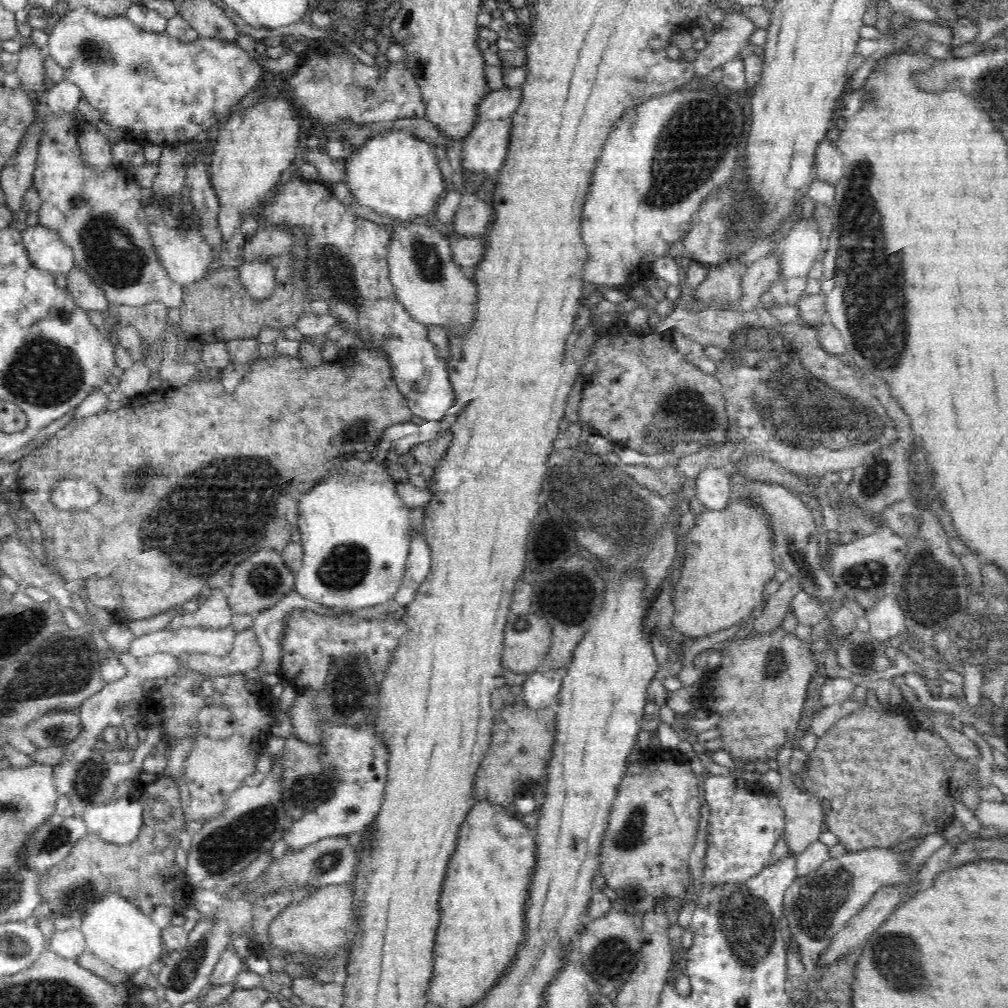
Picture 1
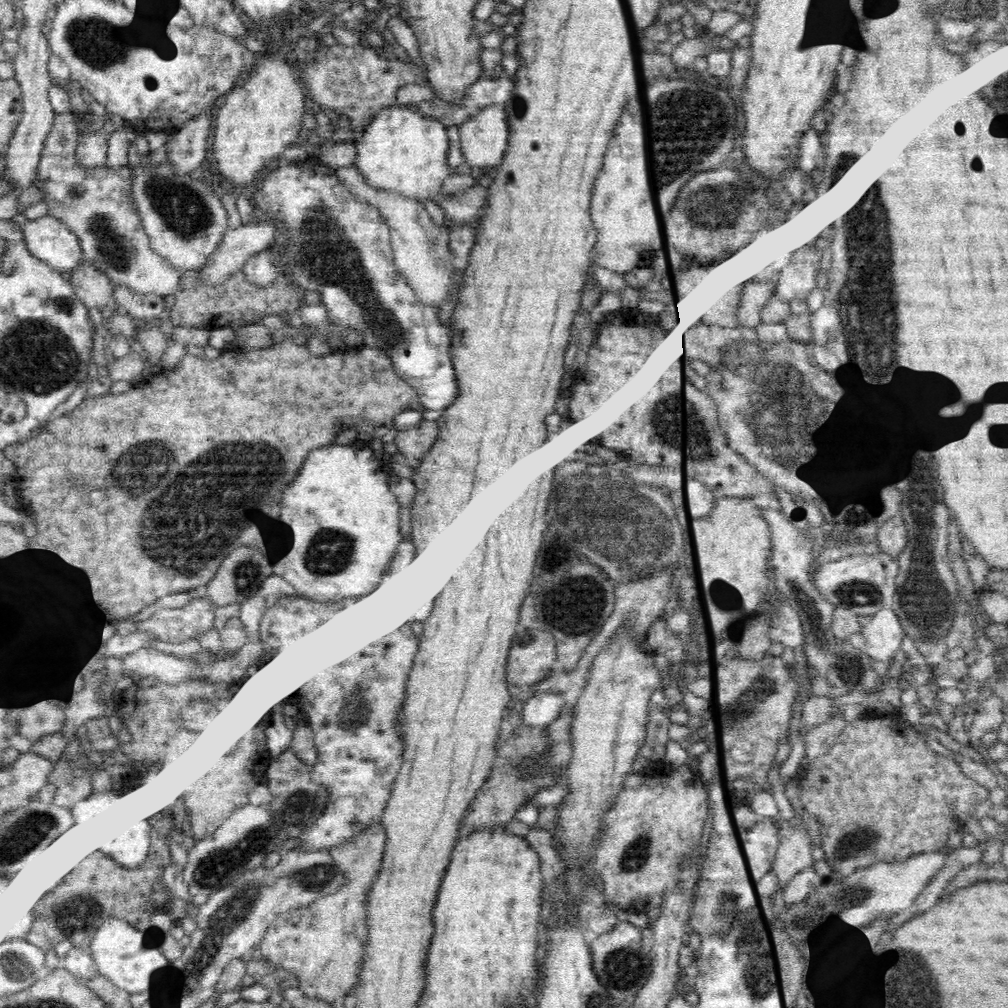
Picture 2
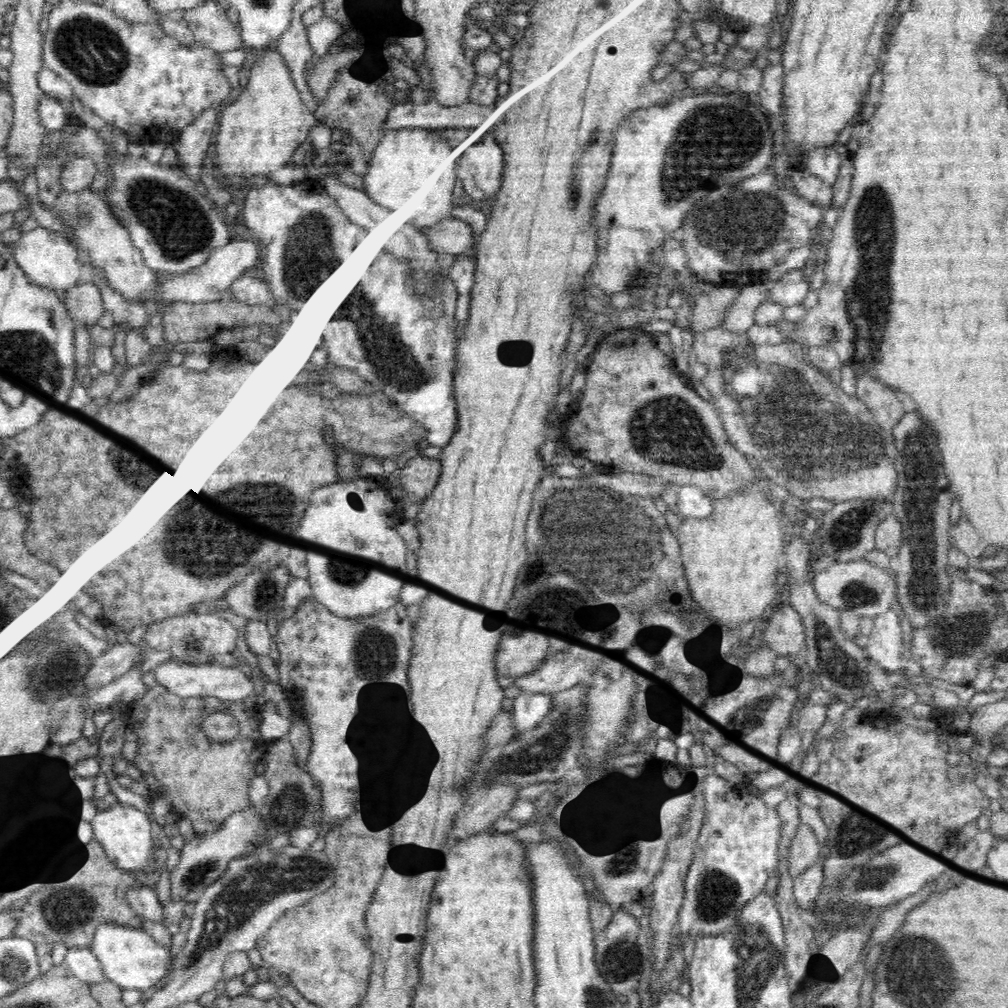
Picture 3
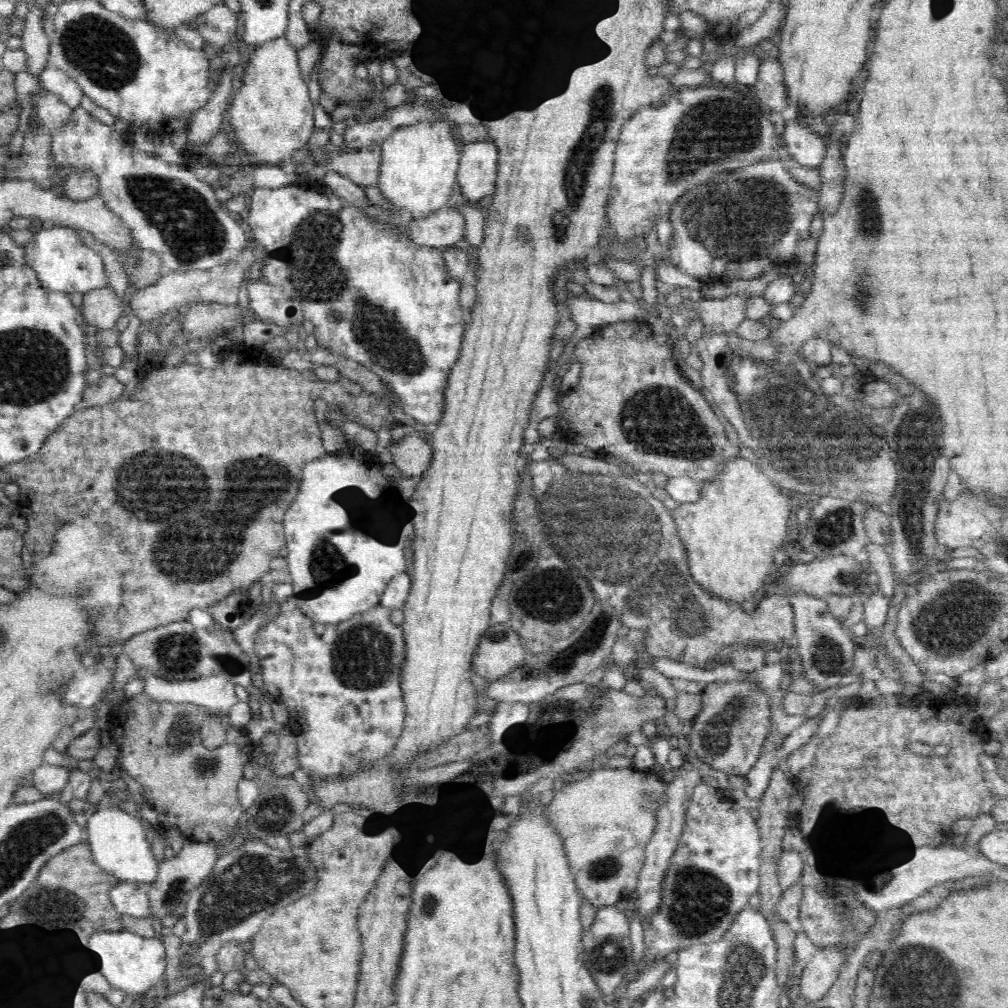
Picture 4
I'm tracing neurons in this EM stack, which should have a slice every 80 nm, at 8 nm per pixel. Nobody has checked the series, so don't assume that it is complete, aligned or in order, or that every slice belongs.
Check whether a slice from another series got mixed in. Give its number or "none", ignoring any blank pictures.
none

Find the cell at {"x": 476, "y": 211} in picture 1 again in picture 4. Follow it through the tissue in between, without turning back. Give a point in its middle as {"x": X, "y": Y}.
{"x": 443, "y": 229}

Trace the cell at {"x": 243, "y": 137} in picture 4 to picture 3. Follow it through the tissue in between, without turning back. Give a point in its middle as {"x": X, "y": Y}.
{"x": 257, "y": 135}

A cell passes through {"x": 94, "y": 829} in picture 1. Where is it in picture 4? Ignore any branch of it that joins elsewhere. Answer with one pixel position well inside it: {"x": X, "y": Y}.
{"x": 118, "y": 842}

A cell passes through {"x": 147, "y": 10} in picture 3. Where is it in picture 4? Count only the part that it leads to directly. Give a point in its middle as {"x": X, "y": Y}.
{"x": 127, "y": 1}

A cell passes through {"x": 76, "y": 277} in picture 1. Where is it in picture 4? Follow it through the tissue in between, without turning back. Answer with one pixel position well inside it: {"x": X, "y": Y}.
{"x": 102, "y": 309}

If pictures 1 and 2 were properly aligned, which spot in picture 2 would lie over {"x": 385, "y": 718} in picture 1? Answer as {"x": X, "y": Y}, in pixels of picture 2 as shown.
{"x": 391, "y": 732}

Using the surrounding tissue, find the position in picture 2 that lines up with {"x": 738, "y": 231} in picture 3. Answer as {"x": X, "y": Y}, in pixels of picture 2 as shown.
{"x": 715, "y": 216}

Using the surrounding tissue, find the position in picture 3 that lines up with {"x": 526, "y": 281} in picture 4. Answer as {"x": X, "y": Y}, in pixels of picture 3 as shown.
{"x": 528, "y": 292}

